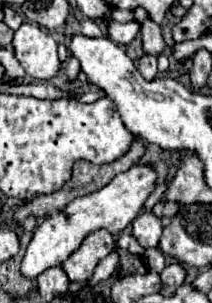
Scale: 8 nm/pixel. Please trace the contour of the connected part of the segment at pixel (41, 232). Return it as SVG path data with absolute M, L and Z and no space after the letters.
M134 165L128 171L118 173L106 187L90 195L76 197L72 203L68 203L64 211L46 217L44 223L36 229L28 245L28 251L22 259L22 275L28 279L34 279L42 271L62 265L80 247L84 237L88 237L96 229L108 229L114 237L118 237L126 229L126 225L132 223L134 217L144 207L146 199L156 187L156 179L158 175L152 165Z

